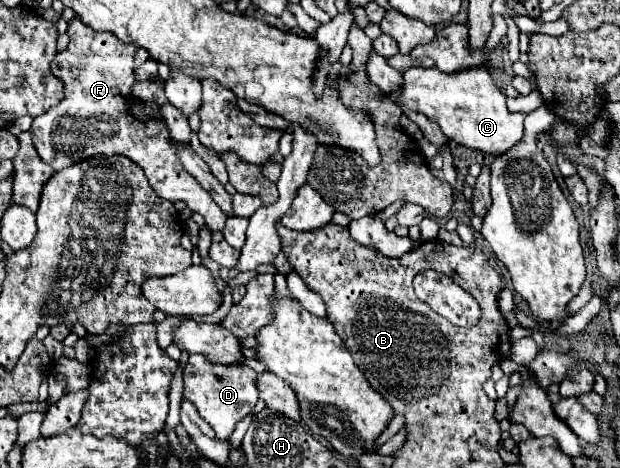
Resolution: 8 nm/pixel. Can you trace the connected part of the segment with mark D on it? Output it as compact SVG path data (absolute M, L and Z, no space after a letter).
M193 354L187 360L183 376L185 376L183 396L189 398L197 406L201 418L205 418L205 422L209 422L213 426L215 434L221 440L231 436L231 432L235 430L235 424L241 418L245 418L259 400L257 372L245 364L221 366L221 364L209 362L207 356L203 356L203 354Z

